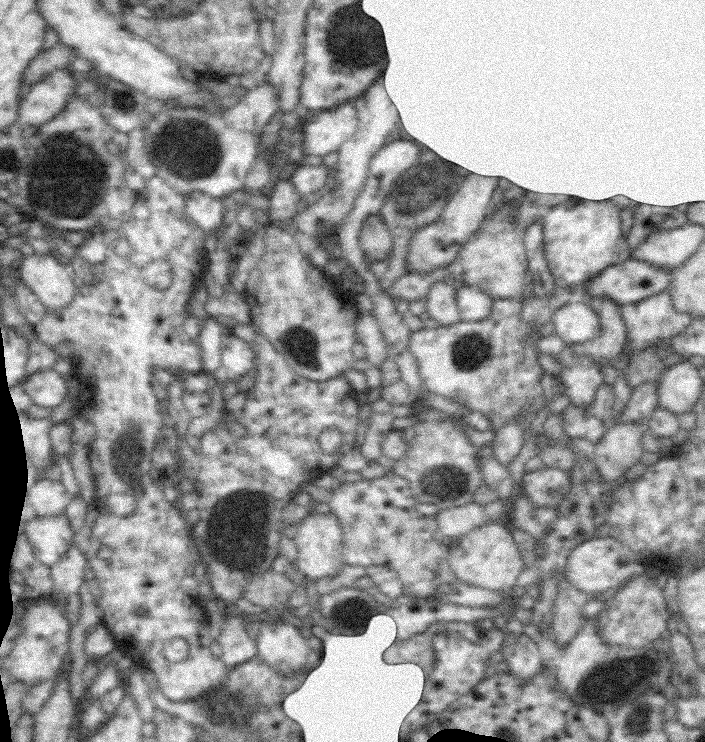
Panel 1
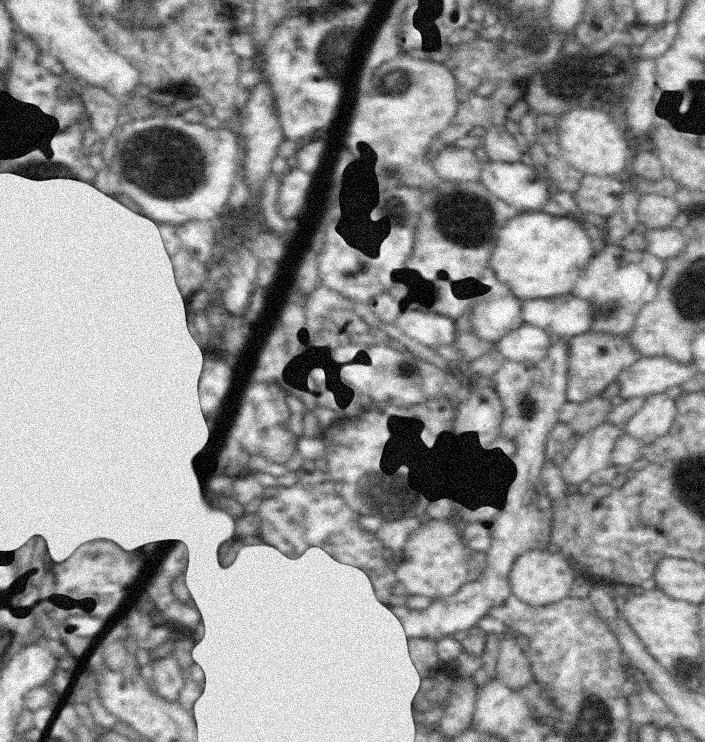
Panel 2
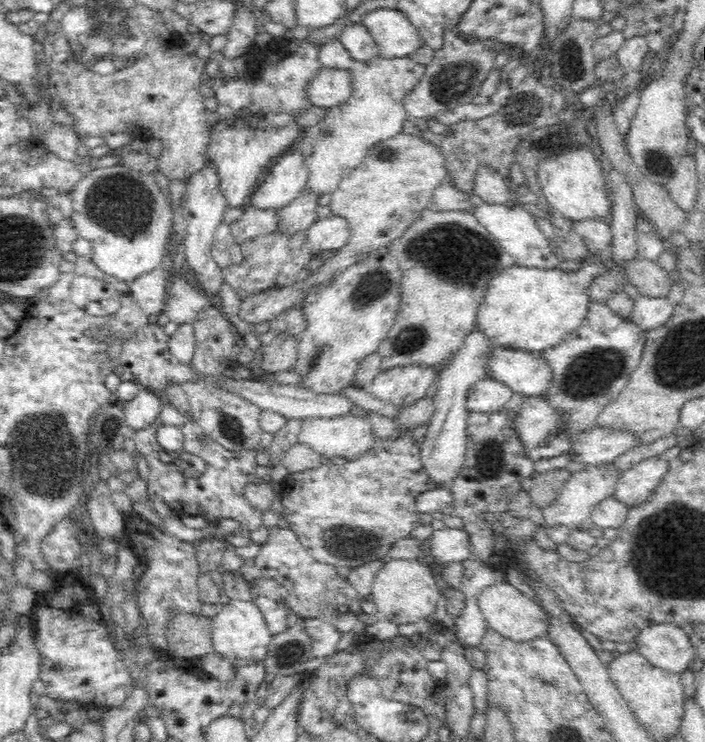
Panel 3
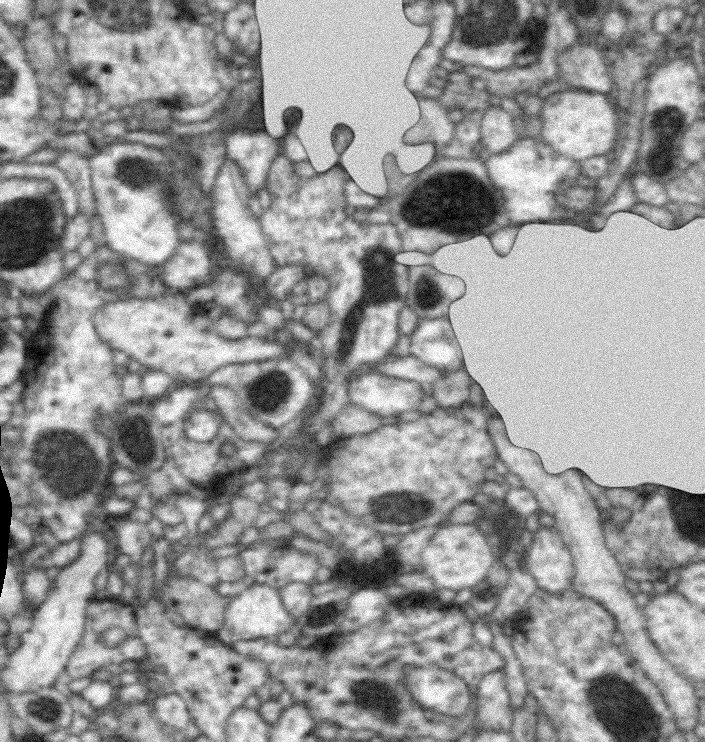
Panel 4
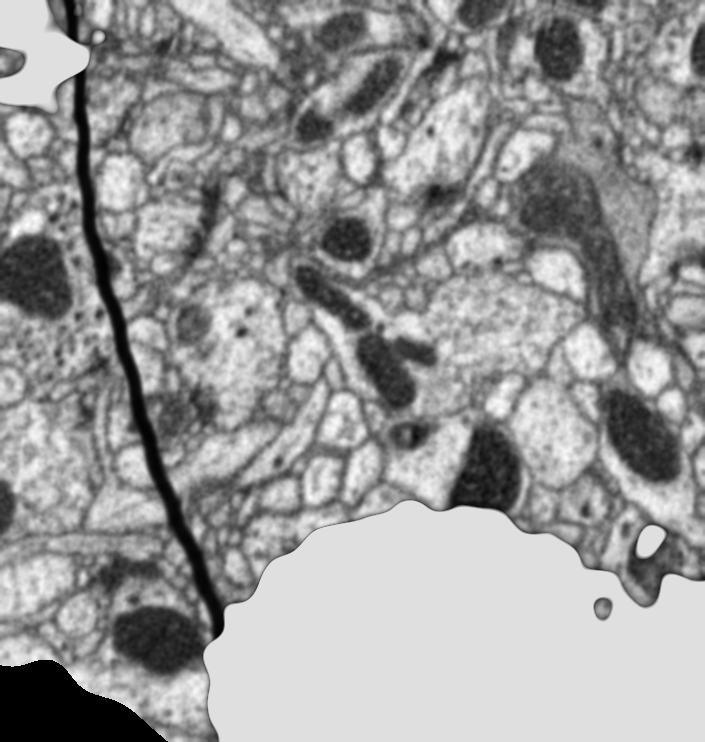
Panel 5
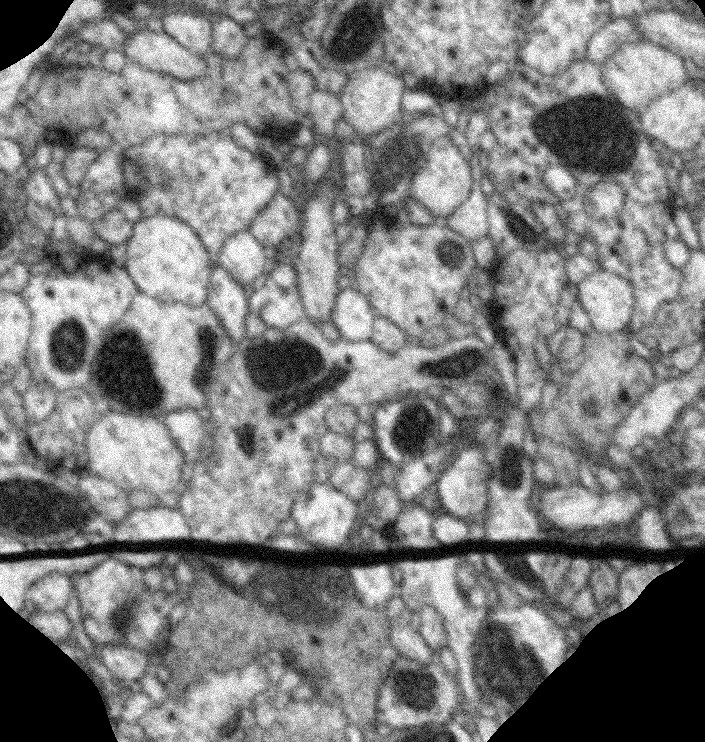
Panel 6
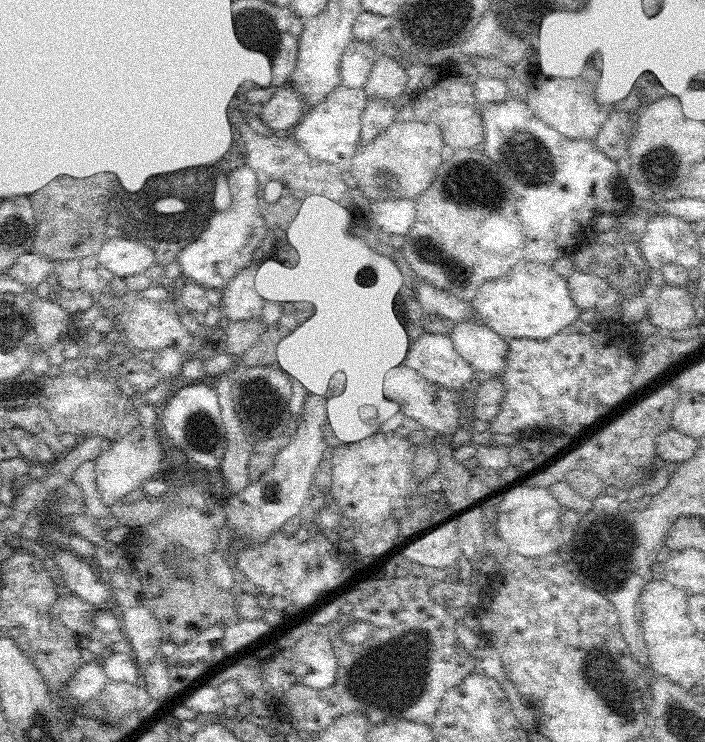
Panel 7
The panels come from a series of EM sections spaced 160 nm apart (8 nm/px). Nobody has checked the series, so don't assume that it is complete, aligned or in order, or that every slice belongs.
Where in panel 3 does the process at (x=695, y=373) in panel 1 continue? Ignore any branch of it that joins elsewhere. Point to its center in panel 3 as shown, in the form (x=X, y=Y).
(x=637, y=485)

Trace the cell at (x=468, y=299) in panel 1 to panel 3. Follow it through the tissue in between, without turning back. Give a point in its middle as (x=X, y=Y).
(x=405, y=386)

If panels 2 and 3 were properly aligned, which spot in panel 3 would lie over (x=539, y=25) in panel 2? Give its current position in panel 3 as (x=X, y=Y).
(x=524, y=89)

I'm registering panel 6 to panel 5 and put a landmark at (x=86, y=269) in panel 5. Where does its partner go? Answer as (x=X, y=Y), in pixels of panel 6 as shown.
(x=571, y=184)

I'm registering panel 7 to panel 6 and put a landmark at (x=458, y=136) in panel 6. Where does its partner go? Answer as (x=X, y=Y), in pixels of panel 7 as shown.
(x=453, y=578)

